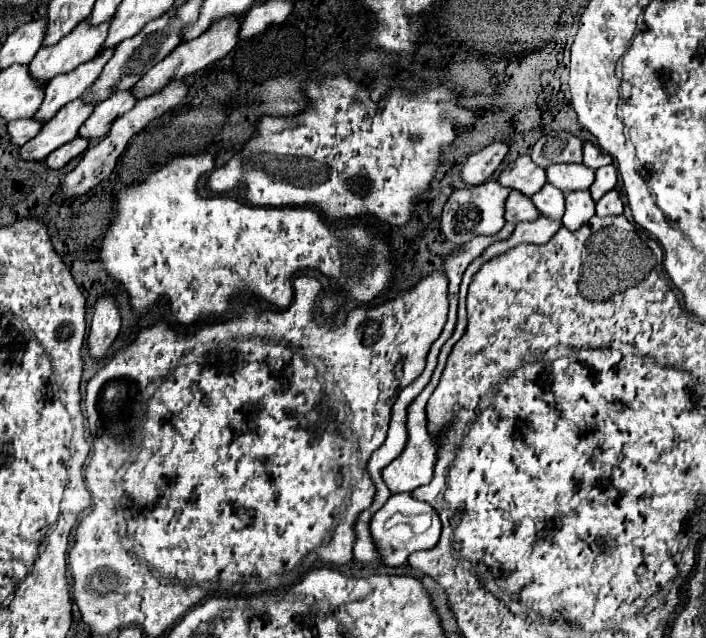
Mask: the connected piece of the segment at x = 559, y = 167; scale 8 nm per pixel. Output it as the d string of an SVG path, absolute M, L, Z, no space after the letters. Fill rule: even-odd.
M551 164L547 170L547 182L563 190L565 194L575 190L589 190L595 172L583 164Z

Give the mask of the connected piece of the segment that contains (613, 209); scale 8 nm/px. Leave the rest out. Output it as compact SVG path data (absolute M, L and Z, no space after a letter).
M611 190L607 192L599 202L597 202L597 214L603 218L603 216L617 216L617 214L623 214L623 202L621 202L621 196L617 190Z

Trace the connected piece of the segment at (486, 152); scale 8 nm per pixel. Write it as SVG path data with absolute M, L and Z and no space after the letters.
M493 142L487 148L479 150L477 154L469 156L461 170L461 178L467 184L483 184L491 174L497 170L497 166L503 162L503 158L509 152L509 144L505 142Z

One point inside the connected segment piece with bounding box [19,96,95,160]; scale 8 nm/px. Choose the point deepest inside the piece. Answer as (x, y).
(64, 126)

